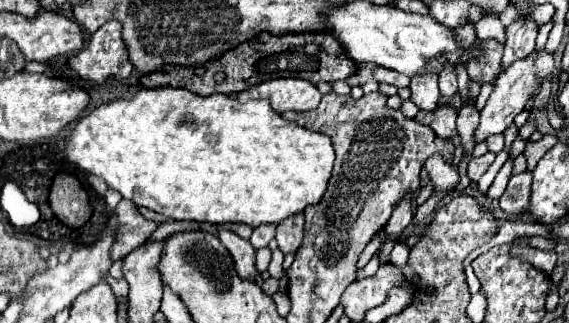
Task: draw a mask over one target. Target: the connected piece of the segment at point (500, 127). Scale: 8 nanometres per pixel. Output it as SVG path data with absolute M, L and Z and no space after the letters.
M545 50L541 52L533 52L529 58L517 60L513 66L509 66L507 70L503 70L503 74L497 78L497 84L487 100L487 106L481 112L479 118L479 126L475 130L475 142L485 142L489 136L493 134L501 134L507 126L513 124L513 118L525 108L527 100L531 98L533 90L537 88L537 78L547 78L549 74L553 74L553 54L547 54Z

